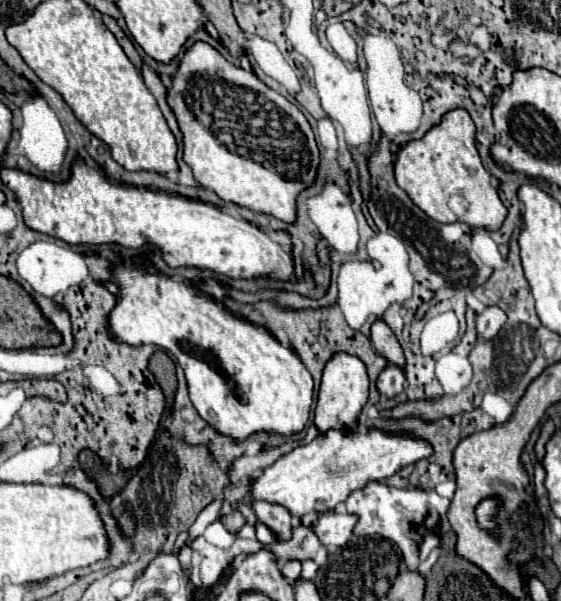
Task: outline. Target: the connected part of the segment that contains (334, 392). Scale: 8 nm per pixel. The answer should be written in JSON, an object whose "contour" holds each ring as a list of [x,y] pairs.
{"contour":[[[336,352],[324,366],[322,382],[318,390],[318,402],[314,410],[314,424],[320,432],[330,428],[352,428],[362,406],[368,400],[368,372],[366,364],[348,352]]]}

